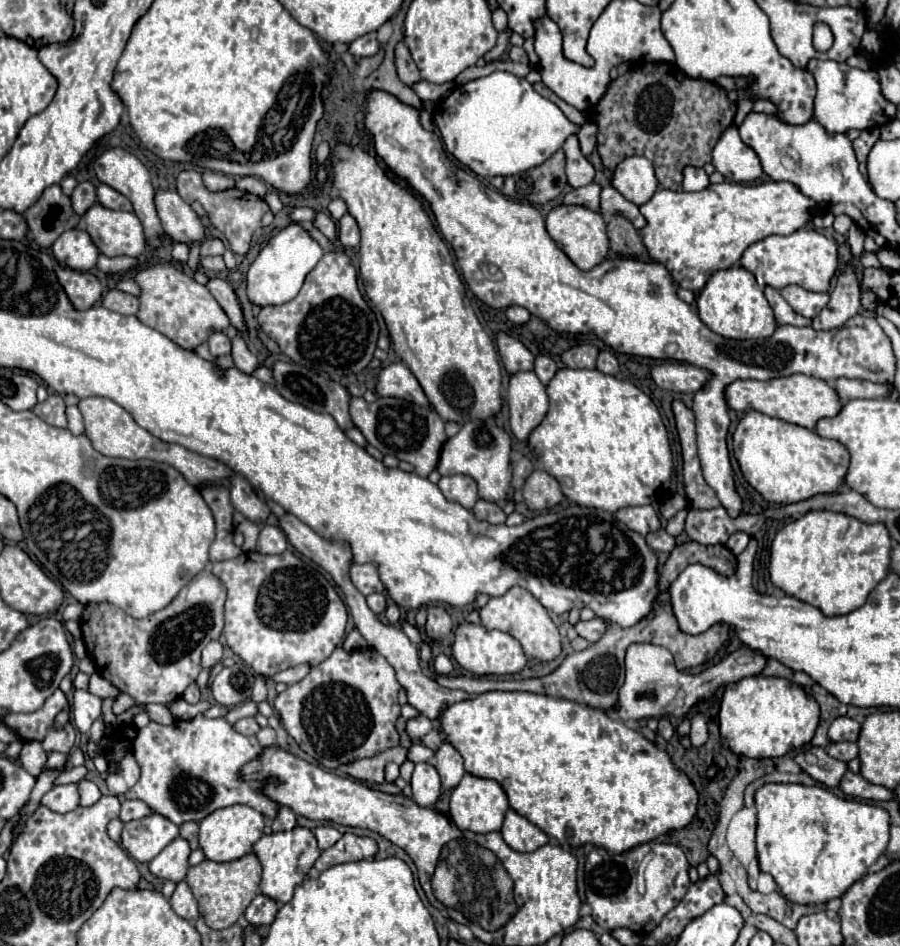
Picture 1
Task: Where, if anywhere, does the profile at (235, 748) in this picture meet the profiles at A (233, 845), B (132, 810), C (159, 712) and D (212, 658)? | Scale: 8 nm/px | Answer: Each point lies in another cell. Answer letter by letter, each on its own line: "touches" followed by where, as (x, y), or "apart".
A: touches (235, 804)
B: touches (143, 802)
C: touches (161, 723)
D: apart

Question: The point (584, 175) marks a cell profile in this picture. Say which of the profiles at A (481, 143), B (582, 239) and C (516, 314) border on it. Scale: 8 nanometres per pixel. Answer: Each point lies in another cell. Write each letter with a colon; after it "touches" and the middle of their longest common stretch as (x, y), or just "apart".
A: touches (567, 138)
B: apart
C: apart

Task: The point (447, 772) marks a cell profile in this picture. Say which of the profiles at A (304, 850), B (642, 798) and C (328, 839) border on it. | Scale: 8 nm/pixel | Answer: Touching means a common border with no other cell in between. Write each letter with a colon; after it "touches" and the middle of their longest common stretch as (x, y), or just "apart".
A: apart
B: touches (459, 753)
C: apart

